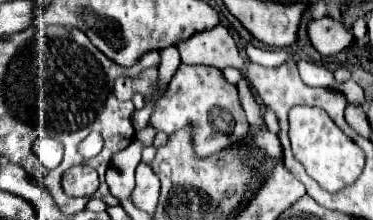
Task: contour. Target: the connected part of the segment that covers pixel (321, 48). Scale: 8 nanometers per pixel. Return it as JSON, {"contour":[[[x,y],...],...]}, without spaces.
{"contour":[[[333,18],[311,20],[307,24],[307,36],[309,36],[313,48],[323,56],[339,54],[353,42],[353,34],[341,22],[333,20]]]}

